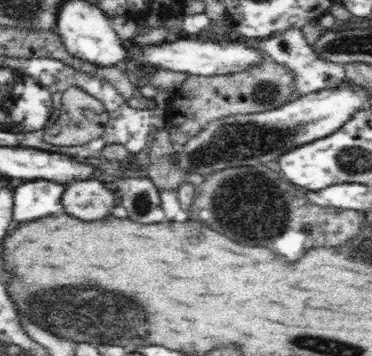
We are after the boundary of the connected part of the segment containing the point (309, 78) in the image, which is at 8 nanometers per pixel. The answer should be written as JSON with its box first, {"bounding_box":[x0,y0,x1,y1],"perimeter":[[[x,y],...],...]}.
{"bounding_box":[246,28,347,96],"perimeter":[[[289,28],[284,32],[264,39],[248,39],[246,40],[246,45],[256,47],[260,51],[260,54],[264,54],[267,58],[294,72],[295,91],[298,96],[304,96],[304,94],[318,92],[326,88],[338,88],[338,86],[347,82],[344,67],[335,62],[328,62],[323,58],[319,58],[313,52],[312,47],[308,45],[308,41],[306,41],[302,30],[298,28]]]}

